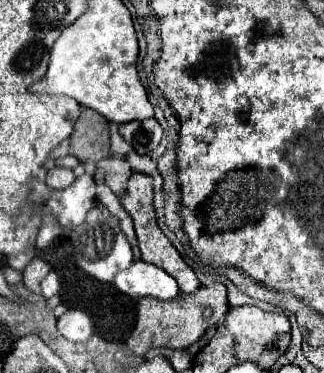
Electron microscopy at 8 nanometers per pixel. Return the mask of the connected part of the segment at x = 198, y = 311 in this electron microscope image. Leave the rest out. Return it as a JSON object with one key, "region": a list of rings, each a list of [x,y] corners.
{"region":[[[214,283],[210,287],[200,287],[196,293],[178,295],[170,301],[160,301],[156,297],[138,299],[138,317],[132,335],[126,345],[134,355],[144,355],[150,347],[170,347],[170,349],[186,349],[194,341],[198,341],[208,325],[216,325],[224,321],[228,311],[226,301],[226,285]]]}

